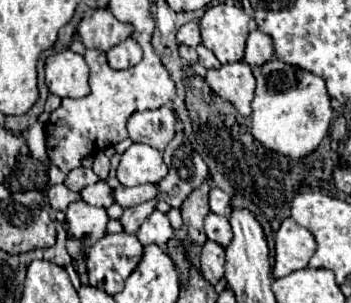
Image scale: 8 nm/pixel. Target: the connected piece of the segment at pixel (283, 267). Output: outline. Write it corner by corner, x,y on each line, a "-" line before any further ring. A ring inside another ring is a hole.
291,217
283,219
275,233
275,265
273,277
285,277
297,269
305,269
315,253
315,237

